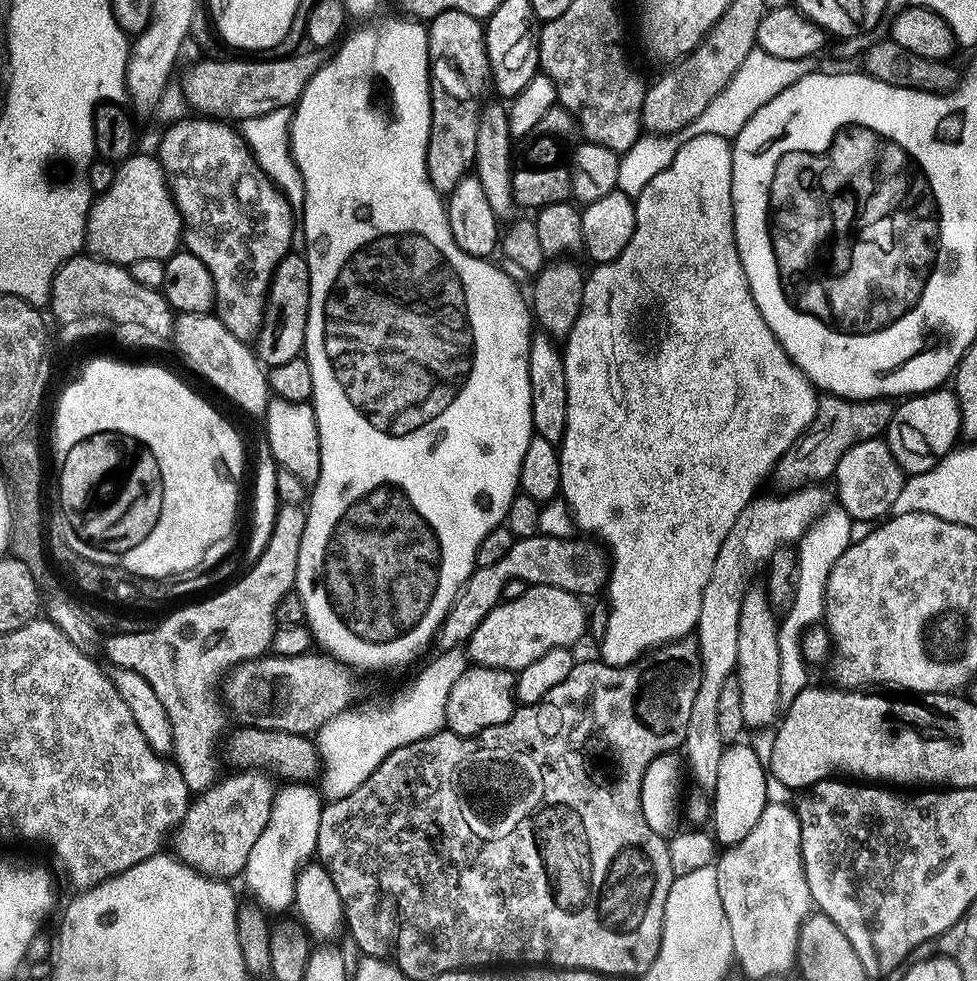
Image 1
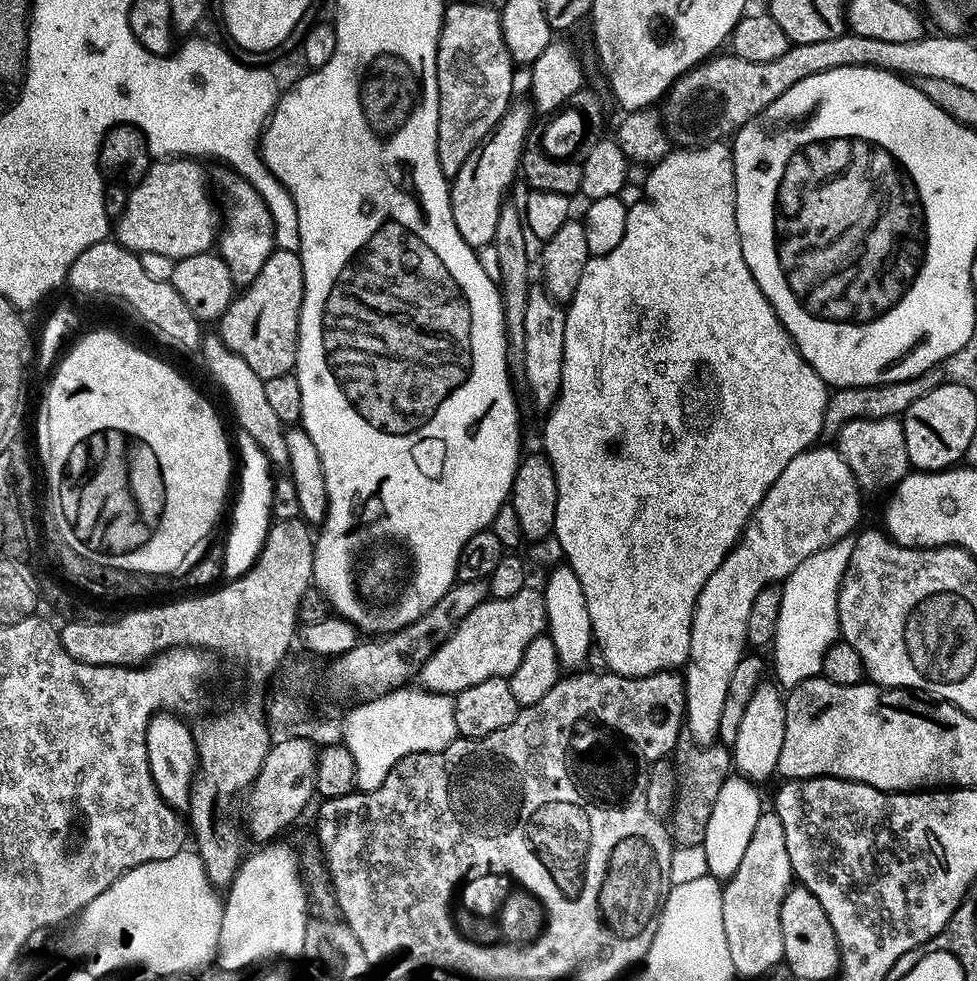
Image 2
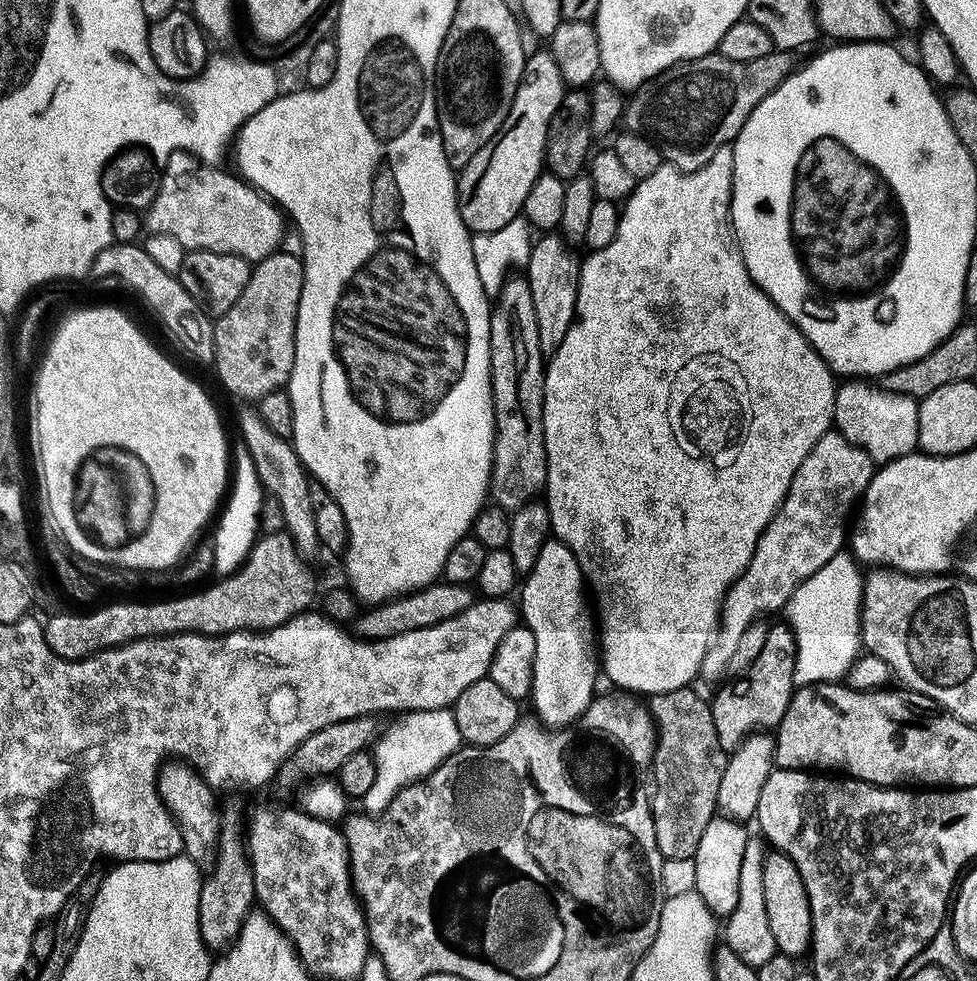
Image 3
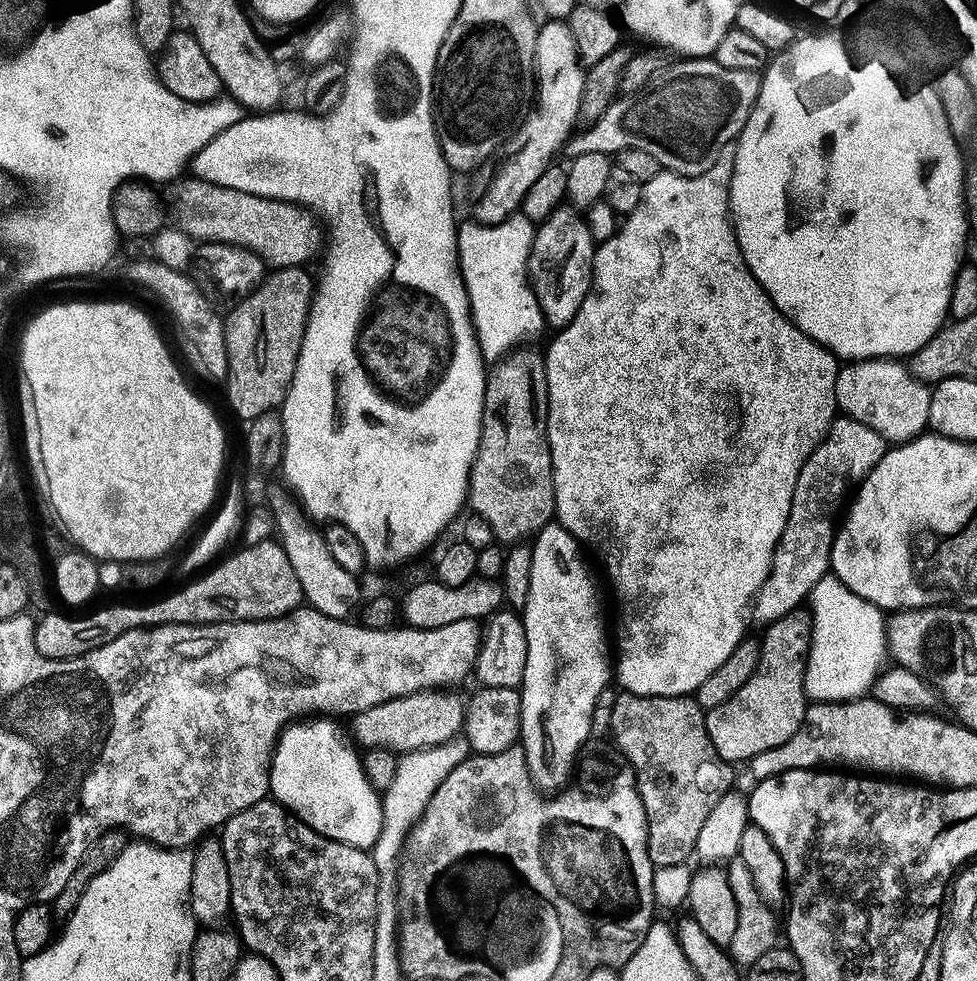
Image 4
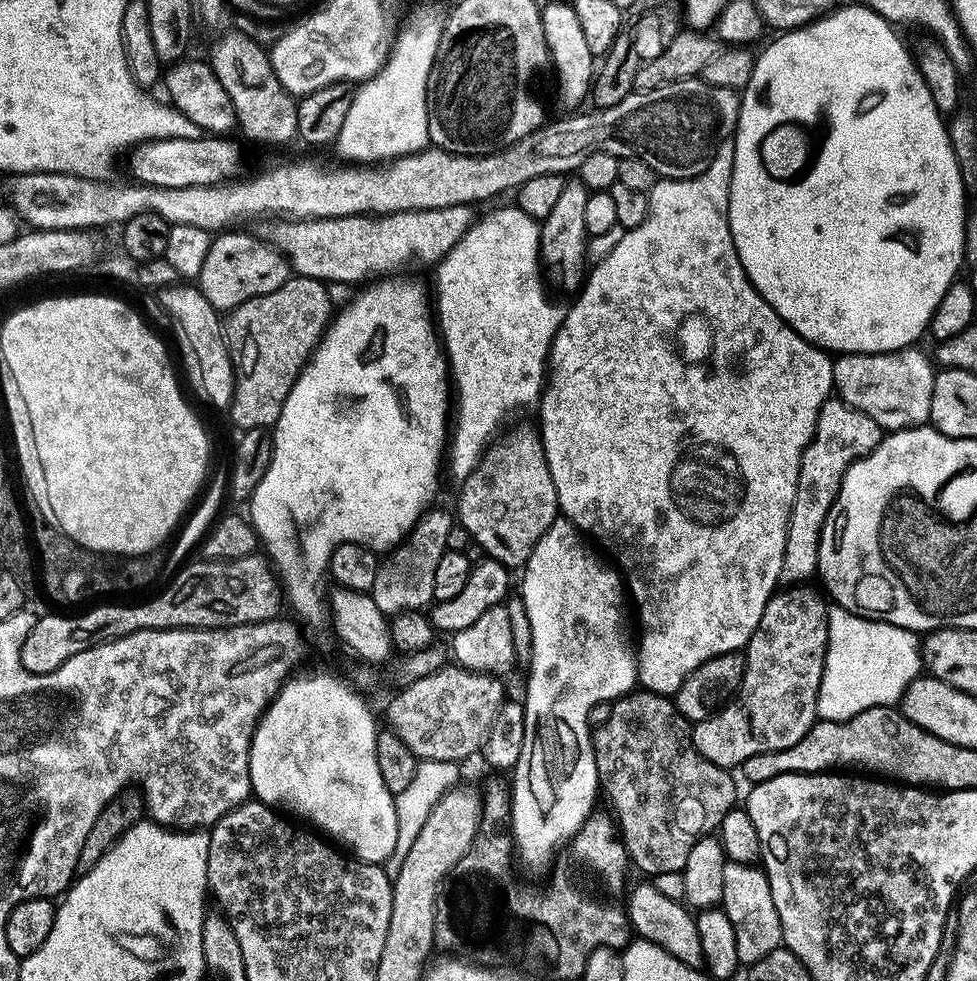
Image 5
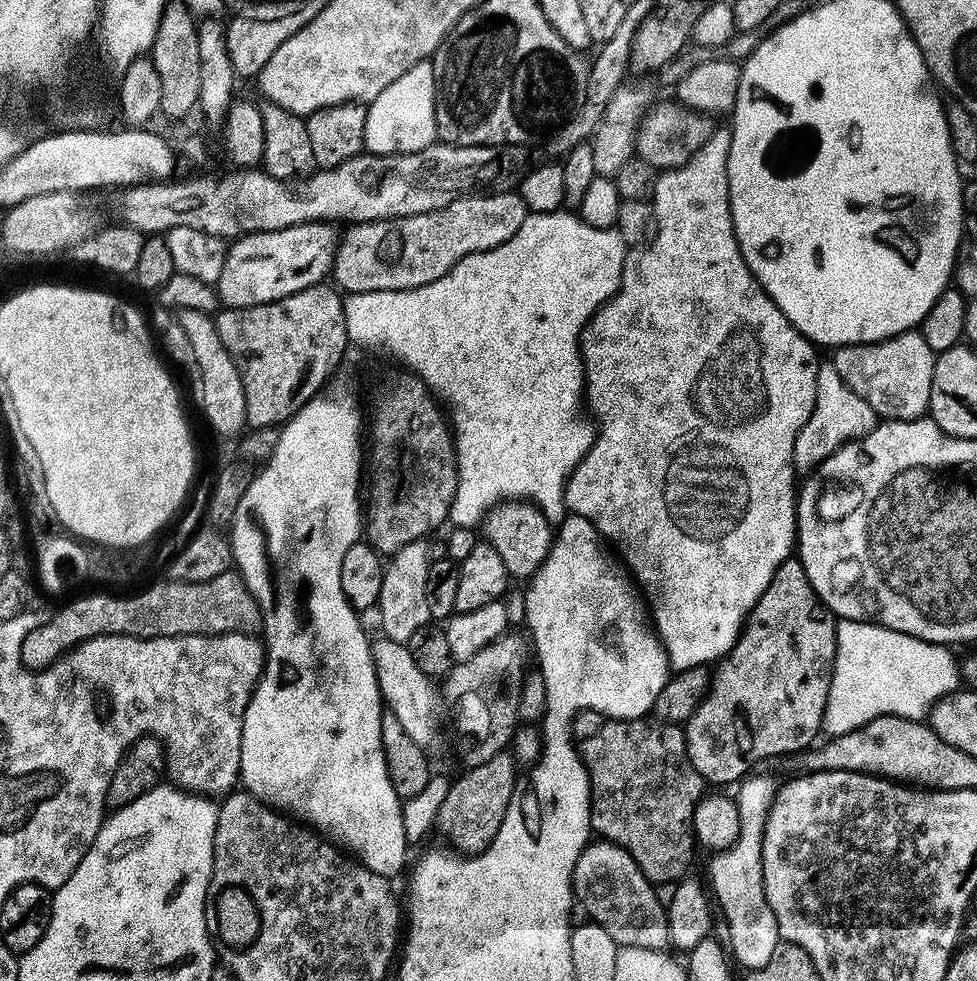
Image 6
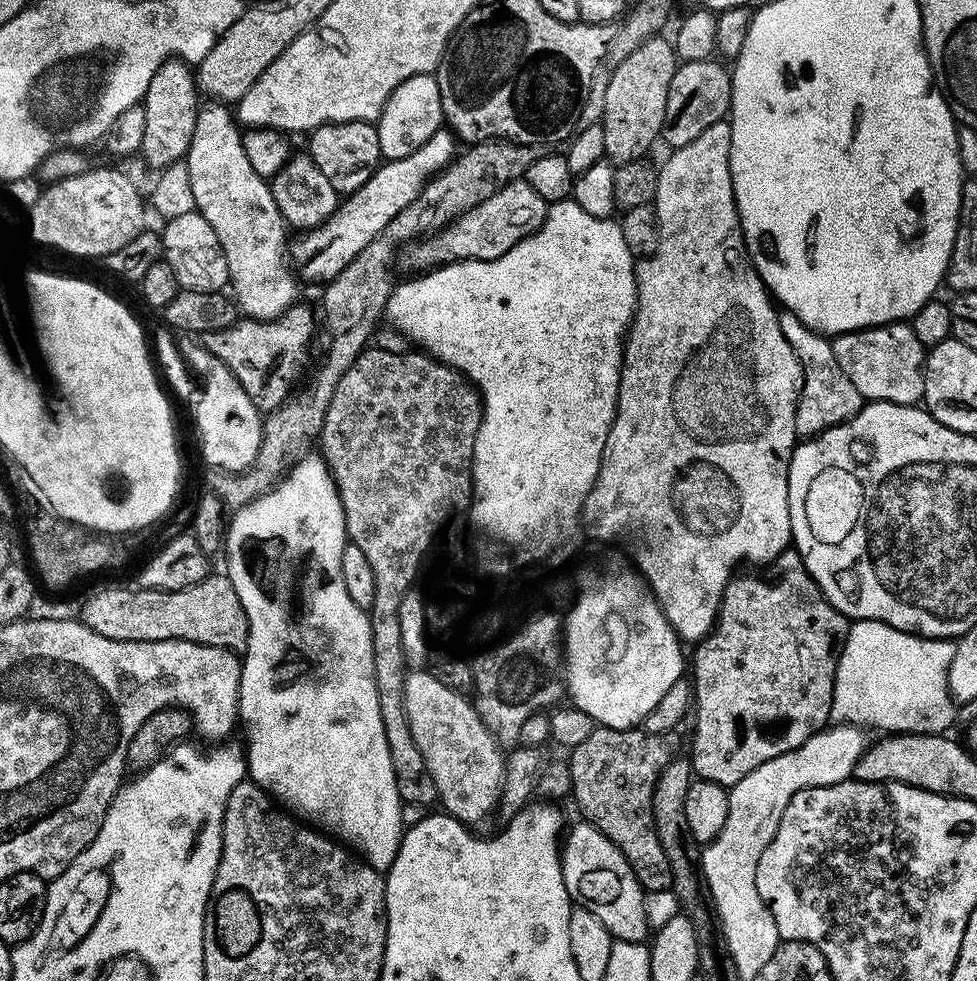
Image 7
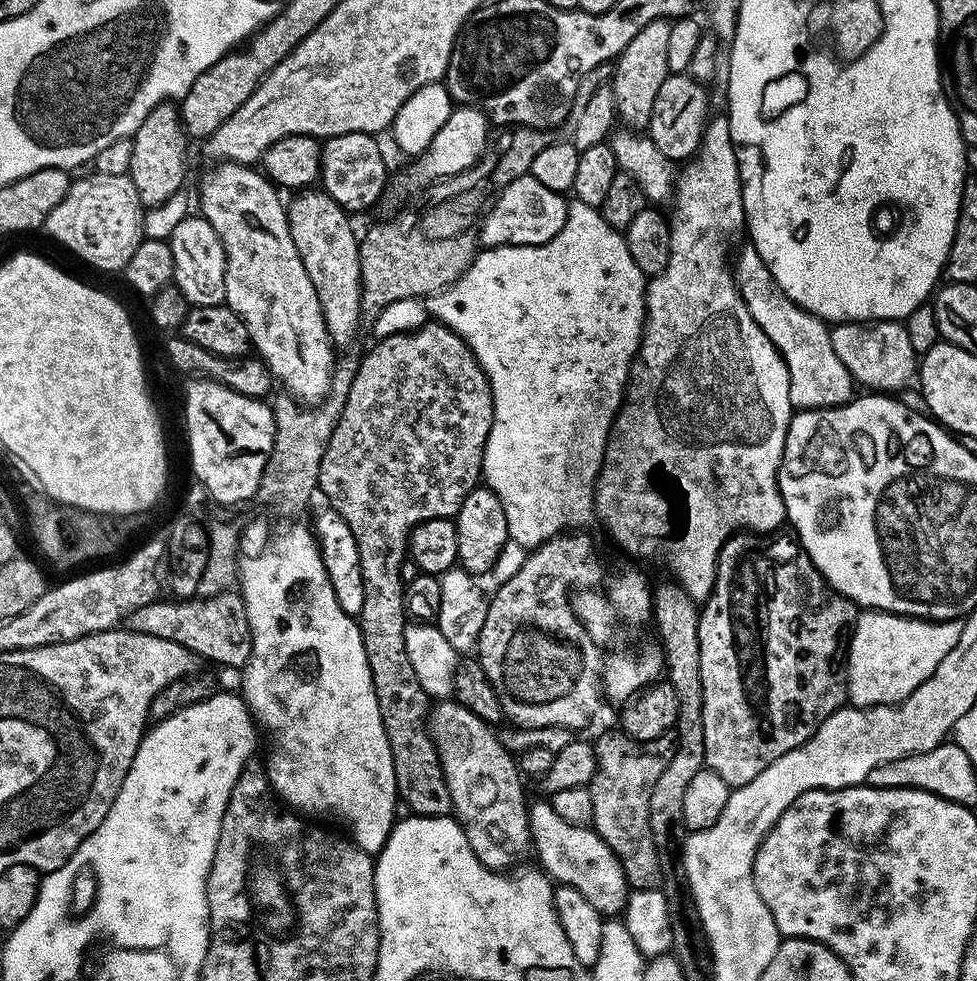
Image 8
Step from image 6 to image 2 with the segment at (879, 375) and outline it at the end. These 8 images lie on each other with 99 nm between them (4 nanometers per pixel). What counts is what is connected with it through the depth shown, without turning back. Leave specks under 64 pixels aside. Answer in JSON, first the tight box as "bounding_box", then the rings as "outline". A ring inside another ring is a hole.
{"bounding_box":[834,416,910,493],"outline":[[[890,416],[881,420],[846,422],[834,437],[834,447],[842,454],[846,466],[850,466],[858,486],[865,493],[884,491],[887,493],[895,489],[910,471],[903,423]]]}

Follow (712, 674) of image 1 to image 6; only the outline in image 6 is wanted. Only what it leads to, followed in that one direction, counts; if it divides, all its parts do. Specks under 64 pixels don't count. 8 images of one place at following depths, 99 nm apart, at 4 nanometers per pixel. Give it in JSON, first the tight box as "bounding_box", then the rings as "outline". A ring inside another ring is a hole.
{"bounding_box":[793,362,878,473],"outline":[[[824,362],[816,370],[816,401],[810,418],[806,418],[806,426],[798,430],[798,438],[794,438],[793,465],[797,473],[815,473],[822,461],[830,458],[842,445],[851,440],[860,440],[878,423],[876,411],[866,402],[866,398],[858,398],[846,382],[842,382],[842,374],[830,362]]]}

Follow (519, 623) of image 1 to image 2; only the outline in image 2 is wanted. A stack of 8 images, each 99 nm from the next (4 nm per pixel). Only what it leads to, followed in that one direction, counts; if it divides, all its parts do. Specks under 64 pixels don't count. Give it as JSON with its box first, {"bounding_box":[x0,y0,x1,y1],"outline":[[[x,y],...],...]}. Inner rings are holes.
{"bounding_box":[418,586,548,694],"outline":[[[527,586],[518,594],[511,595],[510,598],[486,599],[474,610],[470,610],[470,614],[462,618],[462,622],[450,633],[446,642],[442,642],[442,646],[438,646],[438,650],[434,650],[432,657],[420,667],[418,680],[421,681],[419,683],[429,692],[455,694],[478,682],[486,682],[486,678],[491,676],[508,678],[518,669],[527,646],[545,631],[548,622],[544,597],[537,589],[535,592],[532,588],[532,586]]]}

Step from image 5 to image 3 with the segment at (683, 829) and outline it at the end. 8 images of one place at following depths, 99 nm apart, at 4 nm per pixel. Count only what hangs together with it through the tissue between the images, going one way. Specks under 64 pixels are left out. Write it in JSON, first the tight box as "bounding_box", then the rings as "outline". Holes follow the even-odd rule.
{"bounding_box":[650,686,729,860],"outline":[[[689,686],[679,688],[678,690],[670,690],[663,692],[660,696],[653,696],[650,700],[650,711],[653,720],[656,722],[656,753],[652,755],[650,765],[650,780],[651,783],[656,783],[656,789],[653,787],[650,792],[650,805],[653,818],[653,834],[658,842],[658,850],[660,855],[665,860],[668,859],[690,859],[695,857],[698,850],[698,842],[702,842],[702,833],[706,831],[706,826],[717,815],[718,809],[718,786],[722,786],[722,774],[726,774],[726,766],[728,765],[729,753],[722,750],[722,742],[718,742],[718,730],[714,730],[714,714],[712,713],[712,705],[707,699],[703,700],[698,693],[695,692],[695,687]]]}

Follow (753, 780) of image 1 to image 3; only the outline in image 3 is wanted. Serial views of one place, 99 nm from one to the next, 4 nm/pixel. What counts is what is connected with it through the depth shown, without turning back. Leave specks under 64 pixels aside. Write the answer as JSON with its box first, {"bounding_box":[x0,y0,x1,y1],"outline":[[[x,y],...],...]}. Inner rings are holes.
{"bounding_box":[694,818,749,918],"outline":[[[714,818],[702,833],[702,842],[694,857],[696,886],[694,891],[717,918],[726,918],[738,906],[740,878],[745,875],[742,862],[749,855],[748,832],[743,823],[731,818]]]}

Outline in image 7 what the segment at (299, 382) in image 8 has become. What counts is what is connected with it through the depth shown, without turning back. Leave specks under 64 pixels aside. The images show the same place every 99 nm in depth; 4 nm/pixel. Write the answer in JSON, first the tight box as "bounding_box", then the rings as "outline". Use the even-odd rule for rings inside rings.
{"bounding_box":[186,102,298,320],"outline":[[[208,102],[208,105],[205,103],[199,109],[186,161],[196,203],[195,211],[200,212],[202,218],[210,222],[210,226],[214,226],[214,234],[218,234],[218,242],[222,242],[222,250],[226,254],[230,292],[236,307],[245,317],[253,320],[276,320],[298,300],[298,280],[290,263],[290,248],[286,240],[284,244],[286,225],[274,202],[271,183],[258,175],[254,166],[250,166],[250,158],[246,158],[244,137],[227,103]]]}

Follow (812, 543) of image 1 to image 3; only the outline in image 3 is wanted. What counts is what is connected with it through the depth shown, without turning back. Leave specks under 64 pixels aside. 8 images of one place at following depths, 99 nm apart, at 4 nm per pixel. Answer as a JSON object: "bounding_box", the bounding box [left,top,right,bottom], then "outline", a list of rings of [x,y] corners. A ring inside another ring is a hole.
{"bounding_box":[786,551,864,686],"outline":[[[840,551],[822,570],[814,570],[802,586],[794,590],[794,594],[786,605],[787,623],[796,636],[796,665],[794,666],[794,682],[797,686],[805,684],[831,684],[845,679],[851,666],[862,652],[860,639],[860,606],[864,603],[864,576],[861,565],[855,556],[847,551]]]}

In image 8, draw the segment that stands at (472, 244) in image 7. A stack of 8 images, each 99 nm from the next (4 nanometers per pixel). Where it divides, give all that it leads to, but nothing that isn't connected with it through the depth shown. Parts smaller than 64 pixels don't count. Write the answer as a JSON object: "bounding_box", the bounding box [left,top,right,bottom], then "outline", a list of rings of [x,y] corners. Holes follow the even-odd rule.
{"bounding_box":[478,174,569,248],"outline":[[[531,174],[514,178],[508,185],[501,187],[498,194],[500,197],[494,202],[491,201],[478,228],[478,240],[484,248],[501,248],[503,244],[545,244],[560,233],[566,222],[569,201],[561,193],[542,186],[542,182],[538,182],[538,178],[534,178]]]}

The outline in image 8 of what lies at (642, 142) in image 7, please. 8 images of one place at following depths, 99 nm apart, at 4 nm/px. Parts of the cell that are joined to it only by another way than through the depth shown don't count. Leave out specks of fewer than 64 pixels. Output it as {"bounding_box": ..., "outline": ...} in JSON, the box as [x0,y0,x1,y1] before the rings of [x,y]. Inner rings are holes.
{"bounding_box":[610,19,672,130],"outline":[[[669,19],[653,20],[638,32],[637,37],[626,46],[626,50],[614,62],[610,86],[615,94],[617,117],[633,129],[640,130],[649,125],[654,99],[660,85],[669,76],[666,61],[671,29],[672,23]]]}

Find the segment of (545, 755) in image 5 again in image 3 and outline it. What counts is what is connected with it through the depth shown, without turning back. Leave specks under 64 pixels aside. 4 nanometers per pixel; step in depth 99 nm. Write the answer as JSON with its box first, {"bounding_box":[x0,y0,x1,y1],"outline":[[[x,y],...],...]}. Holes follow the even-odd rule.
{"bounding_box":[519,538,598,730],"outline":[[[549,538],[525,580],[528,581],[524,584],[519,607],[523,623],[533,632],[537,643],[530,703],[545,725],[564,730],[567,724],[575,725],[593,703],[593,681],[598,671],[598,636],[594,631],[594,612],[586,595],[584,571],[565,544]]]}

